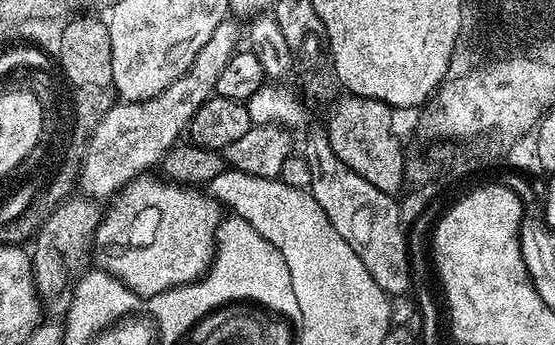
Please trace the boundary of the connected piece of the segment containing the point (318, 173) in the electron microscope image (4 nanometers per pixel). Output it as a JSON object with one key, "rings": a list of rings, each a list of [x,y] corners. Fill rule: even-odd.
{"rings":[[[326,131],[313,133],[306,140],[301,152],[309,162],[309,170],[312,171],[309,189],[311,196],[325,210],[333,228],[364,263],[369,276],[388,296],[395,297],[406,291],[408,293],[412,272],[408,237],[405,228],[401,226],[397,204],[399,202],[349,169],[349,166],[333,153]]]}

